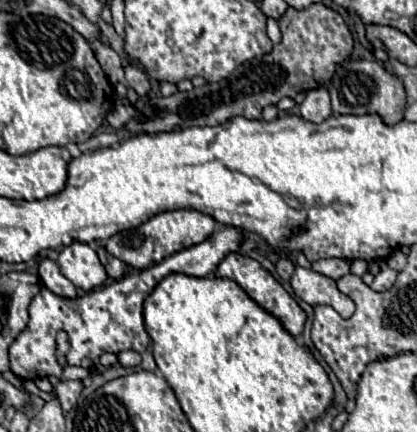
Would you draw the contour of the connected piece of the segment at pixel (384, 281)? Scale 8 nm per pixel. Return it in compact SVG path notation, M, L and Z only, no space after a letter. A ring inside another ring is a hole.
M388 265L382 267L382 271L374 277L372 289L374 289L374 291L386 291L386 289L390 289L390 287L394 285L394 281L396 281L396 275L398 275L398 271L390 269Z

